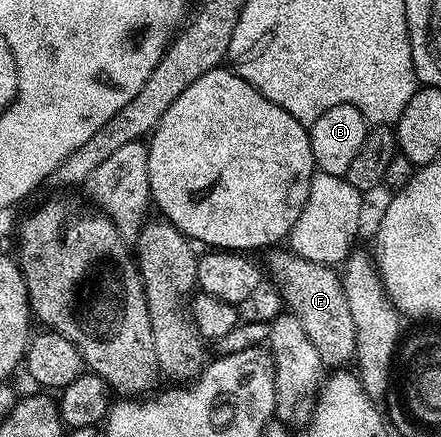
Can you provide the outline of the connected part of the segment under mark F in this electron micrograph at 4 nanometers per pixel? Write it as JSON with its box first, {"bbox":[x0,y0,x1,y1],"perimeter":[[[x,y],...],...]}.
{"bbox":[269,248,357,368],"perimeter":[[[287,248],[281,249],[270,253],[269,264],[284,307],[299,320],[303,332],[315,345],[322,365],[327,368],[344,367],[341,365],[350,363],[356,355],[357,333],[340,273],[330,265],[307,260]]]}

